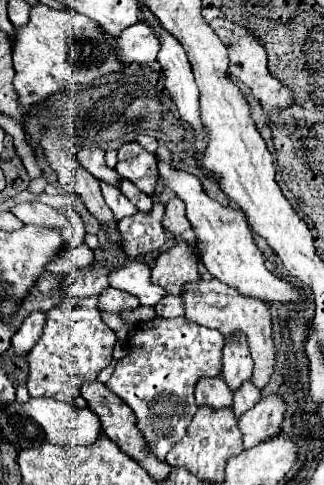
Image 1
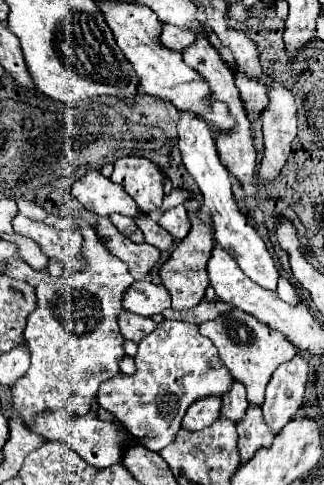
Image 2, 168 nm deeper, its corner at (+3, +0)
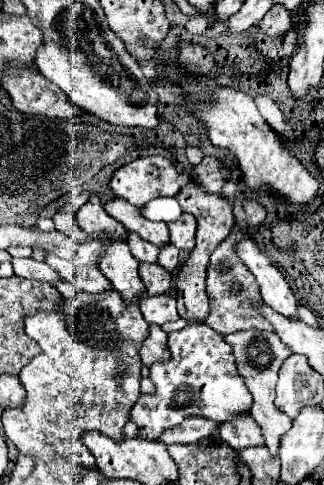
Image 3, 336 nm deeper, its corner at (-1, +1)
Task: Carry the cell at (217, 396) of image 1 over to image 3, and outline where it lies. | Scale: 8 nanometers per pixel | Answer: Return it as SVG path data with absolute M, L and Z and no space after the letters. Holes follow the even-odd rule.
M185 418L175 428L169 428L161 434L163 444L195 444L203 438L209 438L217 430L217 424L207 418Z

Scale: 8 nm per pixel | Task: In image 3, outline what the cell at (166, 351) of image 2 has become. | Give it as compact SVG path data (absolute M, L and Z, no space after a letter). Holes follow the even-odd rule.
M189 324L181 332L171 332L169 334L169 350L173 358L169 362L155 362L151 366L151 380L157 386L157 392L153 396L141 396L139 402L131 410L131 422L139 426L139 436L145 440L157 440L165 430L177 426L183 418L189 416L201 416L207 420L213 420L217 424L229 422L241 414L249 414L249 408L253 404L249 390L245 388L245 382L241 380L237 366L235 366L235 356L233 348L225 342L225 338L213 328L205 324Z

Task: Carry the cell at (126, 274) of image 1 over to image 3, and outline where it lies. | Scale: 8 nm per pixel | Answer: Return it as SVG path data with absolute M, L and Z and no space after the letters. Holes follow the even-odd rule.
M145 296L141 302L141 312L149 324L165 324L179 320L173 296Z

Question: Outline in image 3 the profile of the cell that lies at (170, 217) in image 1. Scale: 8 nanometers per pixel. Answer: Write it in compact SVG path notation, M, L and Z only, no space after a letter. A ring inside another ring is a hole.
M181 214L177 222L169 222L171 244L179 250L191 250L195 244L195 218L191 214Z

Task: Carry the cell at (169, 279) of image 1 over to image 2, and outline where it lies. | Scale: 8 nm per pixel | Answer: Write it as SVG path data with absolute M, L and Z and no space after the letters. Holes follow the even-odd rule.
M193 211L189 213L191 219L191 231L189 235L175 247L175 251L169 255L169 259L161 265L159 269L159 277L161 283L167 287L167 291L171 293L173 299L173 309L189 309L195 307L203 295L205 289L209 287L209 279L207 279L207 261L211 257L211 249L213 249L213 225L211 225L211 217L203 211Z

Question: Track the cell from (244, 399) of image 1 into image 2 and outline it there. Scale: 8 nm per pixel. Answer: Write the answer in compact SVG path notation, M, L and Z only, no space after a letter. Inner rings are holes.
M249 405L249 409L245 411L245 417L237 425L237 431L239 431L241 461L251 459L255 451L261 449L263 445L271 445L275 437L275 433L271 433L267 425L263 425L263 415L259 405Z

